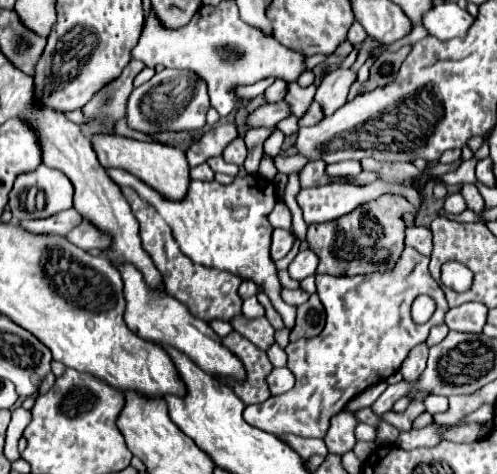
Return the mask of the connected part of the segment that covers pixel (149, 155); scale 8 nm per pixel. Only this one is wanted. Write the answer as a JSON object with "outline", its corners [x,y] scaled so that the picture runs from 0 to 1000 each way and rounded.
{"outline":[[[217,283],[217,287],[185,287],[181,291],[189,304],[189,316],[197,325],[197,338],[209,354],[245,354],[262,363],[266,371],[282,376],[290,388],[310,397],[318,409],[326,409],[338,422],[370,422],[370,405],[382,397],[382,350],[374,338],[374,325],[362,312],[350,308],[330,308],[318,300],[282,300],[266,291],[249,291],[237,283]]]}

